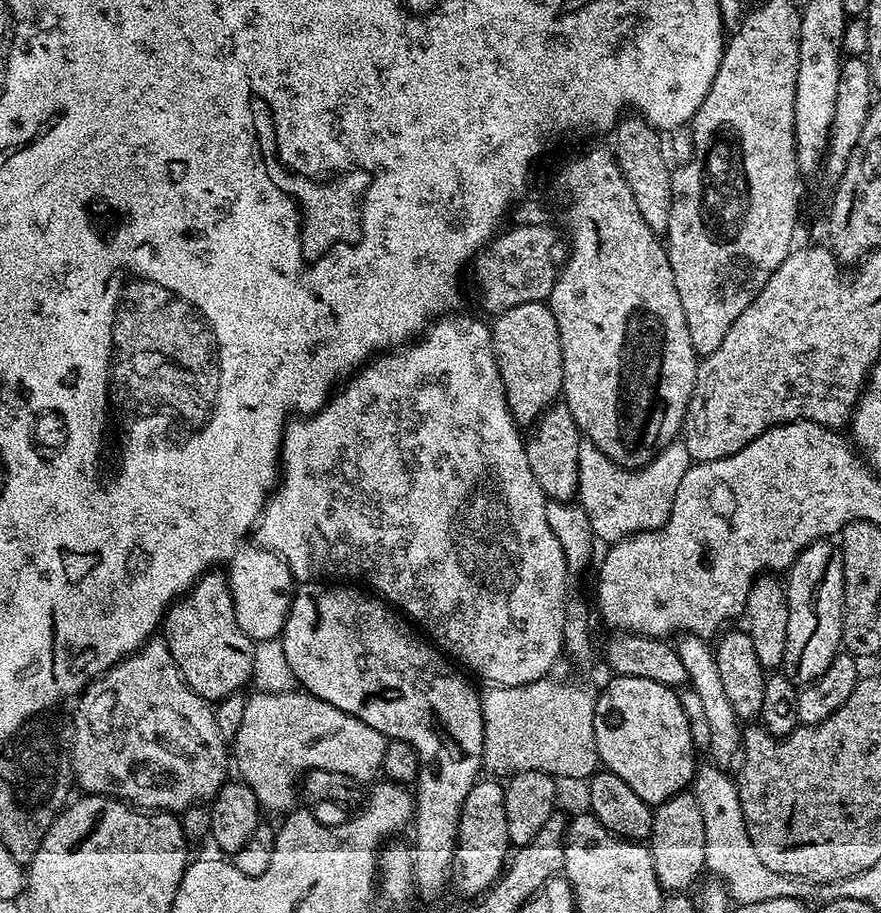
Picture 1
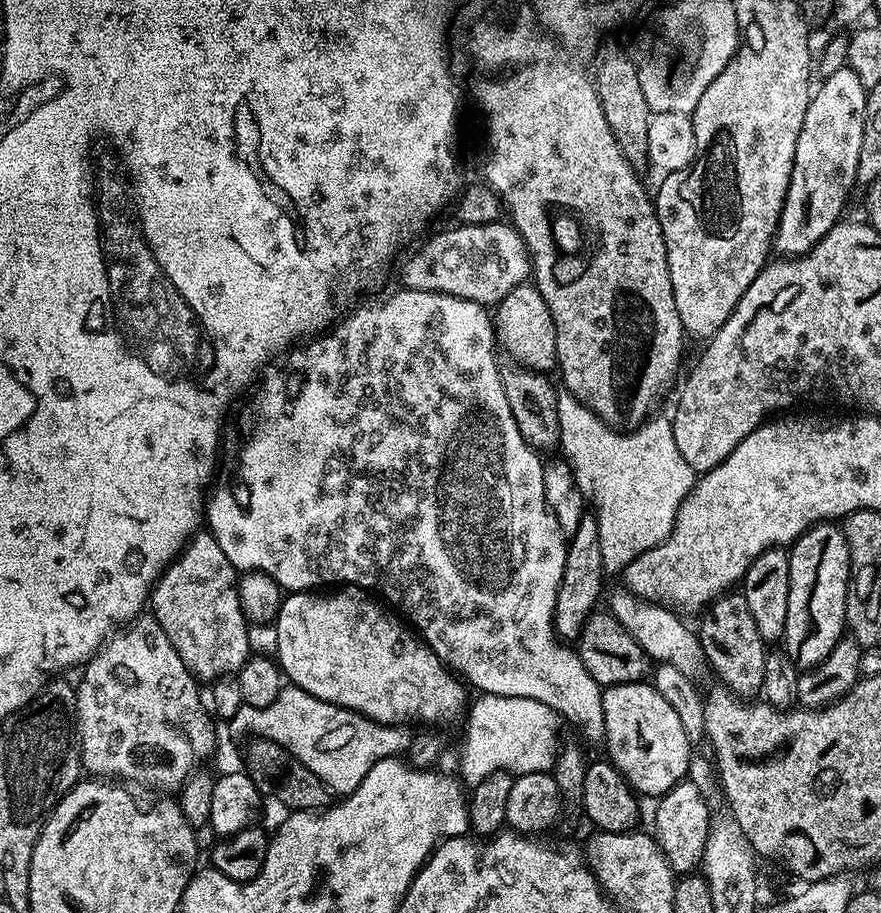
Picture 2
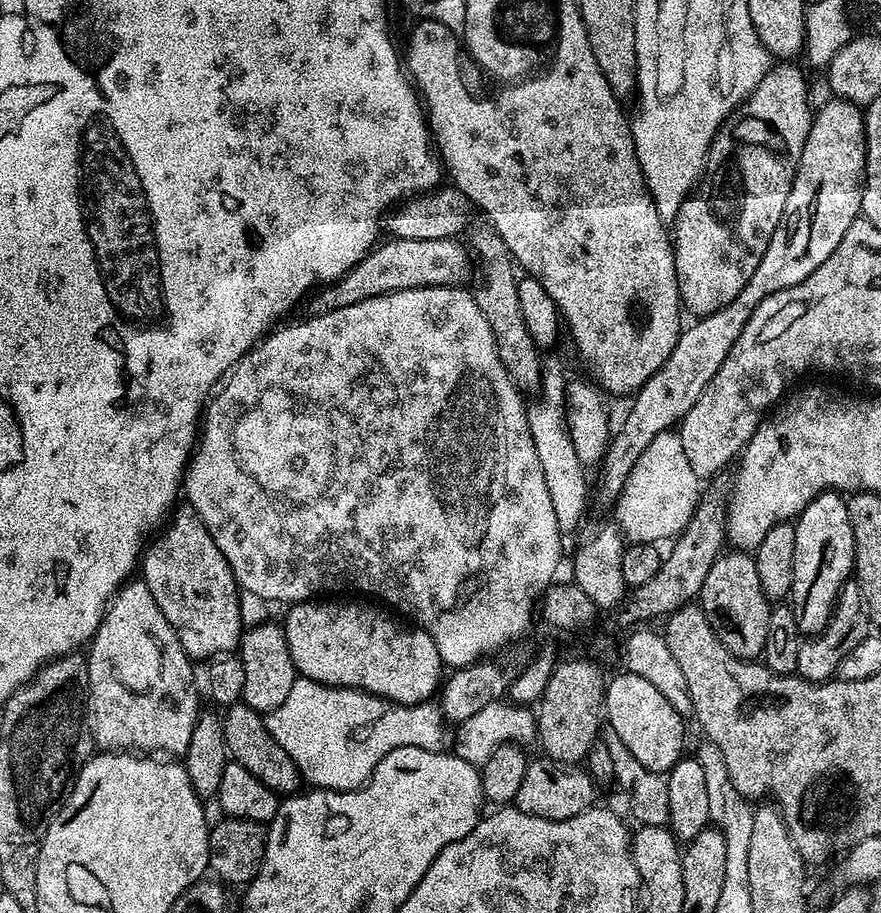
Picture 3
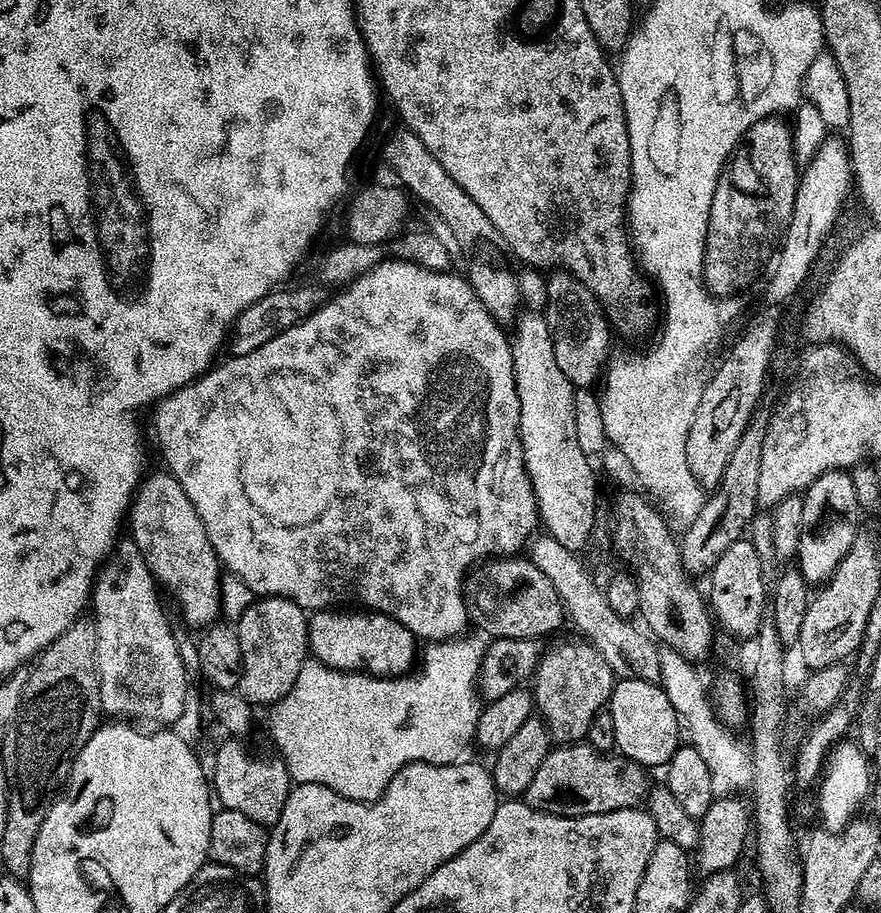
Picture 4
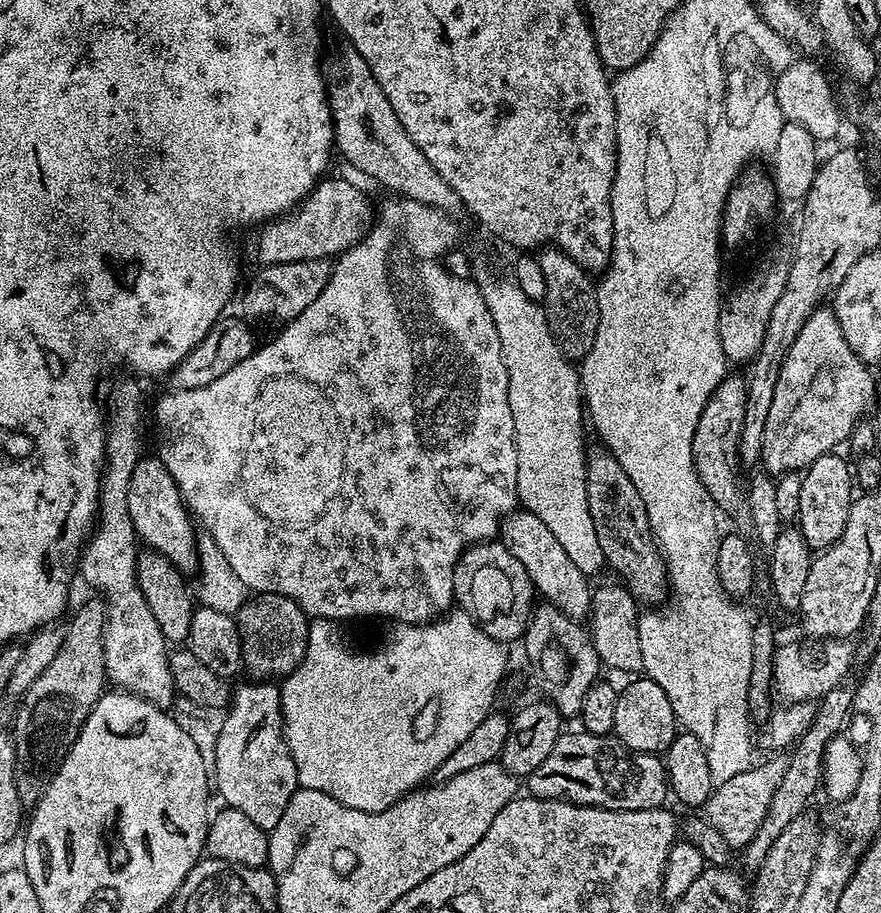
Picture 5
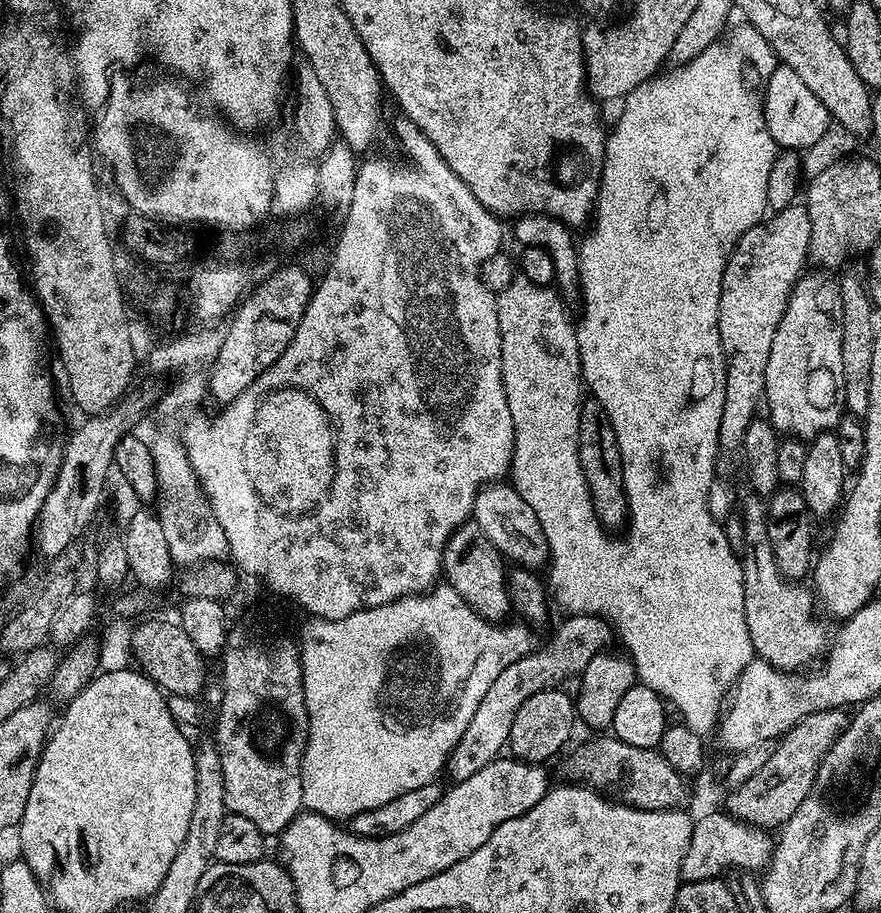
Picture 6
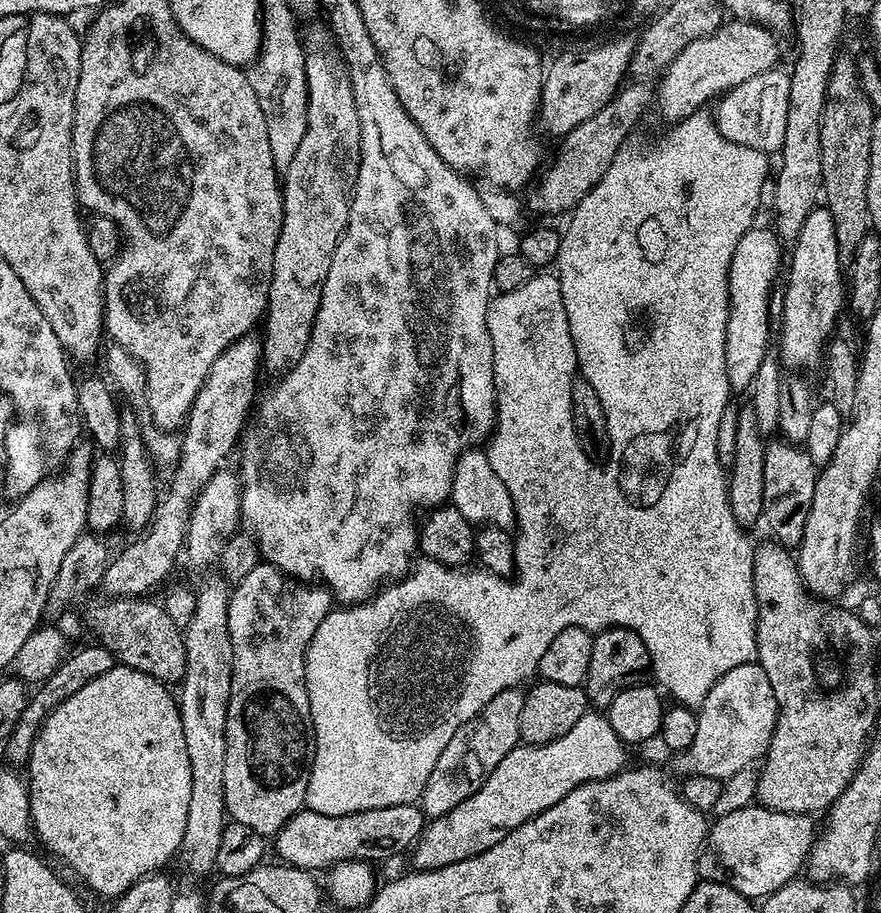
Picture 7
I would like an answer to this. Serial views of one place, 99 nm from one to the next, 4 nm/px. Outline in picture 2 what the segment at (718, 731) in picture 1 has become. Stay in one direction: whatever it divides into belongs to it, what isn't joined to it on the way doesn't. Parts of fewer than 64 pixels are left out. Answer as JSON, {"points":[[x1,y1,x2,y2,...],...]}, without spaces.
{"points":[[620,586,611,594,608,610,651,659,676,666,680,672,693,678,699,677,702,668,705,669,703,646,697,631,693,627,688,628,679,618,680,614,671,607,657,601,644,600,627,587]]}

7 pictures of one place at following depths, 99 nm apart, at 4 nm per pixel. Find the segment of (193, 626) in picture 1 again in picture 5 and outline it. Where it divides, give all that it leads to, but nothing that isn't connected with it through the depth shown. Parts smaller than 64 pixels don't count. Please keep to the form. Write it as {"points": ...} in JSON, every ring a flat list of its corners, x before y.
{"points":[[144,456,136,464,134,472,131,474,130,488,127,491,127,512,130,514,132,523,134,523,137,537,143,543,145,540,146,543,144,544,149,549,156,549,157,552,164,555,183,574,195,573,197,571,196,538,198,532,197,529,192,529,194,522,180,493,180,488,174,482,173,475,166,470,165,464,160,461,159,457,152,456,152,458,148,458,148,456]]}

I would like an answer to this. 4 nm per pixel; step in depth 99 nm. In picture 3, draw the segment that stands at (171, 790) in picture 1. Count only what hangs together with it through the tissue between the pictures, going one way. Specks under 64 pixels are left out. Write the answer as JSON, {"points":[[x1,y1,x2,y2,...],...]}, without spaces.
{"points":[[143,578,129,579,117,588,96,635,90,641,86,659,87,715,90,717,95,747,100,750,135,750,140,754,183,757,190,746,190,734,194,734,196,719,202,711,200,696,196,693,196,680,192,677,194,664,182,650,176,629,166,622,166,614,158,610,158,602,154,602,154,594,150,594,150,586,146,586]]}

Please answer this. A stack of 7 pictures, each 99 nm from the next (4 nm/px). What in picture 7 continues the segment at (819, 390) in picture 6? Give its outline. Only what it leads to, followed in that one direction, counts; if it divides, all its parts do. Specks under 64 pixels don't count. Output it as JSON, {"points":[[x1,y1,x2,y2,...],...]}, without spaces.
{"points":[[826,207,813,208,794,243,796,250,788,272,788,289,784,292,784,329,780,332,778,351,779,363,785,369,804,368,819,356,821,359,830,334,836,328,836,319,846,308,846,276,839,260,835,224]]}

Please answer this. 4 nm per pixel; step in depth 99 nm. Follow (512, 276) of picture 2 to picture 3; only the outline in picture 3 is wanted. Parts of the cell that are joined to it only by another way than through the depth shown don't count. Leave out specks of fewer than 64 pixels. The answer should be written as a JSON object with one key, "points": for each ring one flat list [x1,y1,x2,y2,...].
{"points":[[392,238,390,242,383,241,371,252,363,257,354,267,352,267,342,279,333,281,331,284,319,289,310,299,310,311,312,316,324,316,326,313,345,308,346,306,356,305,366,298,374,298,398,291,408,291,418,288,428,287,459,287,467,285,467,280,474,276,474,260,470,255,469,249,460,245,457,239,402,239]]}

